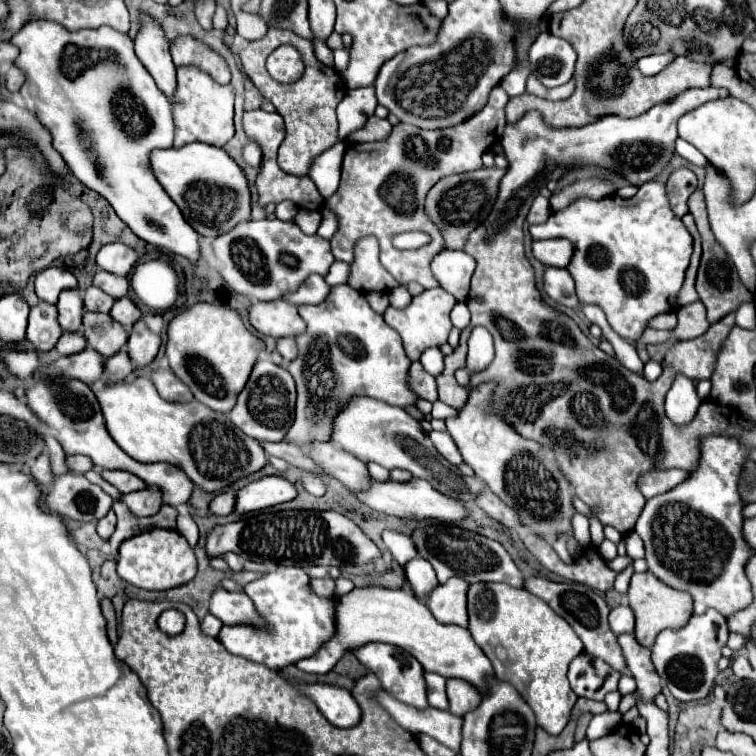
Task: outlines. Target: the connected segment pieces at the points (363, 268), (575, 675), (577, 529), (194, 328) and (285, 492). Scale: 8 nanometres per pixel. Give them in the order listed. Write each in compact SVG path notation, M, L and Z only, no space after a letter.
M363 238L357 242L357 254L355 262L351 264L351 278L349 284L355 290L377 290L377 292L389 292L397 286L395 278L381 266L379 262L379 250L375 238Z
M581 652L569 666L569 682L577 696L603 700L605 694L617 690L621 674L601 658Z
M575 512L573 518L571 518L571 526L573 526L573 536L575 540L587 548L591 544L591 538L589 538L589 518L583 516L581 512Z
M197 302L177 314L169 324L167 358L171 370L191 388L195 400L215 412L231 412L237 394L247 384L261 348L265 350L265 342L245 328L237 310L225 304Z
M263 476L237 492L235 512L245 514L263 510L281 502L289 502L297 496L297 486L283 476Z

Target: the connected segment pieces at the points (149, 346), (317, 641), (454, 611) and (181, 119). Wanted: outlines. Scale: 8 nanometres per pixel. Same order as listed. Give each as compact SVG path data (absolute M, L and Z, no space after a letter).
M139 318L135 324L133 324L133 330L131 330L131 336L125 344L129 356L131 356L131 362L135 368L141 368L141 366L147 366L159 352L161 348L161 336L151 332L145 324L143 318Z
M279 566L277 570L249 582L243 590L253 600L257 614L263 618L263 628L255 628L249 624L223 626L219 632L219 640L231 654L277 670L295 664L299 658L311 656L335 632L333 602L311 592L309 576L299 566Z
M449 578L449 582L439 584L429 596L423 598L433 616L443 624L465 626L465 594L469 584L461 578Z
M179 66L177 68L177 90L171 98L173 104L173 118L175 118L175 126L177 126L177 134L175 134L175 148L181 148L189 142L205 142L205 144L213 144L213 146L223 146L231 140L231 130L235 132L233 124L231 124L231 112L233 112L233 102L235 102L235 88L233 84L219 84L215 82L207 72L203 72L197 66Z

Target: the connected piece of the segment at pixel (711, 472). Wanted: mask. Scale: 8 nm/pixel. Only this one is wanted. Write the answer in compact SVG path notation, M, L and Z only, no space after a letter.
M705 436L701 438L699 448L701 456L697 470L693 470L689 478L675 488L649 498L635 524L635 532L645 542L645 560L649 564L649 570L665 584L689 592L695 602L695 614L705 614L709 608L715 608L723 616L731 616L753 602L751 584L745 576L745 564L751 558L751 548L743 538L745 504L739 496L739 476L743 472L743 464L747 462L747 458L751 458L755 448L743 446L739 438L731 436Z

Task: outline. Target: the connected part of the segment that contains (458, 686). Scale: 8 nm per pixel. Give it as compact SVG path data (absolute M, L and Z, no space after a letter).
M449 678L447 680L447 696L449 696L449 712L457 716L465 716L477 702L481 702L481 694L475 686L471 686L467 680L461 678Z

